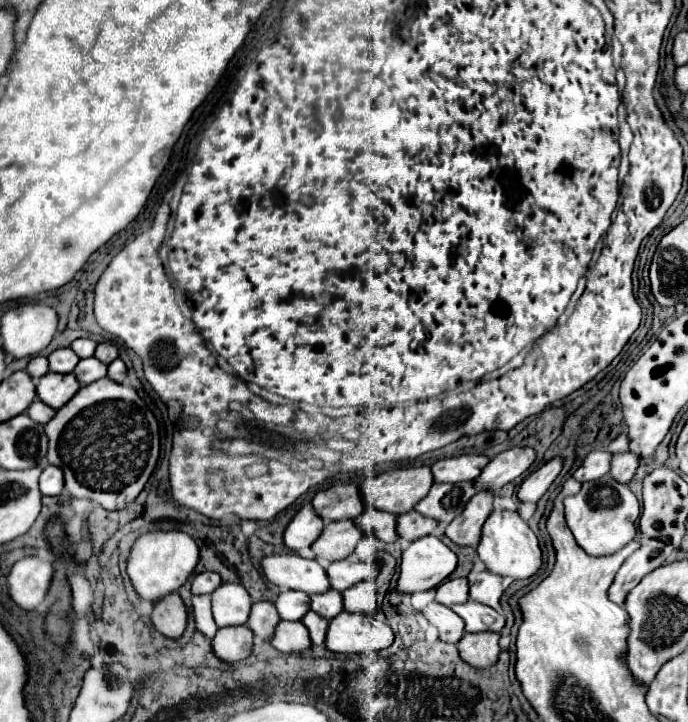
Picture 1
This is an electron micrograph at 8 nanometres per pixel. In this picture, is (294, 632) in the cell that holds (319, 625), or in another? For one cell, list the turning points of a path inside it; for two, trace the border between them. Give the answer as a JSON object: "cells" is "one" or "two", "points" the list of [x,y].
{"cells":"two","points":[[301,621],[310,632],[310,639],[312,640],[313,646]]}

